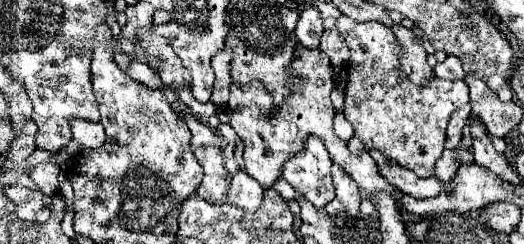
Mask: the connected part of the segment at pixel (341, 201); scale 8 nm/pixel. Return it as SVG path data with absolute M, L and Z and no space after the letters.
M333 166L331 172L333 172L333 182L335 182L337 198L329 206L325 206L327 214L357 216L359 214L359 204L361 204L359 188L355 186L355 182L339 166Z

